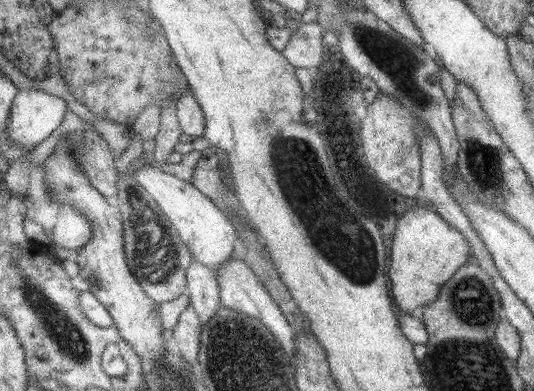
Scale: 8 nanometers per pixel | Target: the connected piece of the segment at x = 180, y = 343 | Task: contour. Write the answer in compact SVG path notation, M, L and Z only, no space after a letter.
M190 302L180 316L177 324L173 327L172 340L175 342L180 358L184 358L188 364L196 362L196 352L198 352L198 338L200 338L201 322L192 310Z

